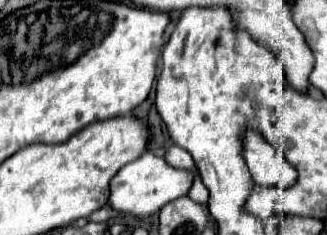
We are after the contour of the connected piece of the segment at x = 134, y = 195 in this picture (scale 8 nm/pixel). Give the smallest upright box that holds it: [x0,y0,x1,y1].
[108,153,192,217]

